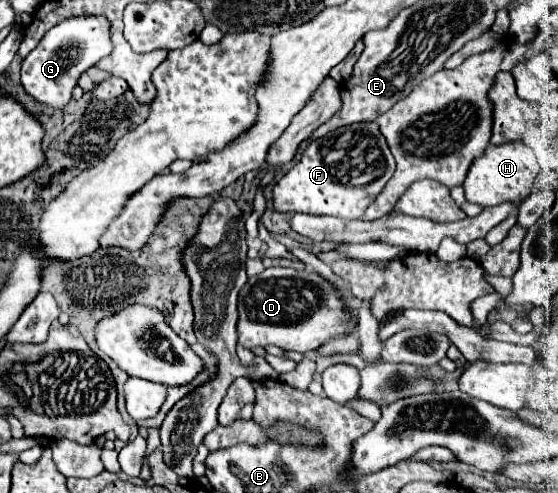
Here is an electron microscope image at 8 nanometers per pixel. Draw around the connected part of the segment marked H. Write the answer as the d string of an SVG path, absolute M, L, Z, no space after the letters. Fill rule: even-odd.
M514 141L504 145L488 145L486 151L480 157L476 157L468 169L468 175L464 179L466 199L482 207L492 207L504 201L520 203L534 191L536 173L538 167L532 159L532 151L524 143Z

